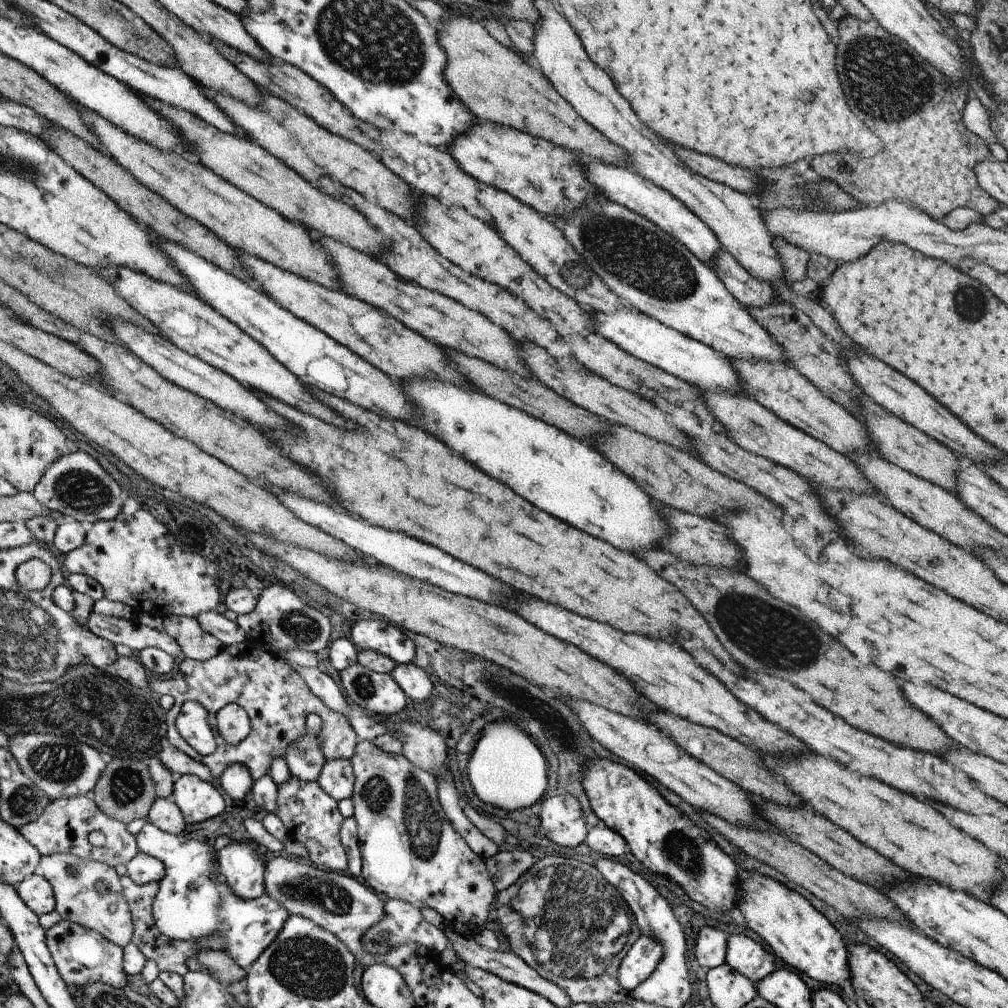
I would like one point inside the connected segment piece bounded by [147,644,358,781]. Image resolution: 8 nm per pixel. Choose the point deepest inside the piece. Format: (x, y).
(277, 700)

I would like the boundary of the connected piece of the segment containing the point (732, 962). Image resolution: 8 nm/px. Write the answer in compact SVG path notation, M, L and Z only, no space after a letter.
M743 933L727 936L725 962L755 986L776 970L773 953Z

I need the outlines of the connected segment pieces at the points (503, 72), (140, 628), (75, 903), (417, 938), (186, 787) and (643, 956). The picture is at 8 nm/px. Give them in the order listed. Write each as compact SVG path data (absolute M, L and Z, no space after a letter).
M455 16L442 22L442 28L437 30L438 44L448 58L444 72L446 82L479 122L498 123L550 141L558 147L582 152L604 164L633 168L624 148L610 142L602 132L588 124L572 104L556 92L537 65L525 62L514 50L502 46L480 22Z
M92 612L88 616L86 626L114 645L126 645L134 653L144 650L146 647L156 647L168 652L170 656L177 658L182 653L182 648L174 638L166 631L158 632L158 629L148 628L136 619L124 620L110 616L97 615Z
M72 852L45 855L38 871L53 885L56 894L55 910L62 920L101 933L106 940L121 946L122 950L133 940L135 926L132 910L125 900L124 886L116 869L98 860L84 860Z
M387 899L384 901L384 912L385 915L382 916L380 922L364 936L366 952L371 952L374 955L388 954L390 949L410 943L422 944L422 947L431 948L439 953L451 948L450 941L446 938L444 931L438 930L426 922L420 909L414 905L400 899Z
M196 775L177 777L172 796L188 825L213 819L224 812L222 794L212 783Z
M640 934L640 938L632 944L618 969L618 984L626 988L626 992L631 993L658 968L664 958L662 946L664 944L644 934Z

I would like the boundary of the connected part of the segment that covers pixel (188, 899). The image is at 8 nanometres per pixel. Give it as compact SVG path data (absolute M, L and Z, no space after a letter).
M148 819L136 839L139 852L161 860L165 866L166 874L152 906L154 924L164 936L177 941L202 940L202 936L214 934L226 936L229 947L225 951L246 970L284 930L290 914L274 897L265 894L256 900L244 900L230 890L230 885L218 880L214 868L216 853L209 844L164 832Z

